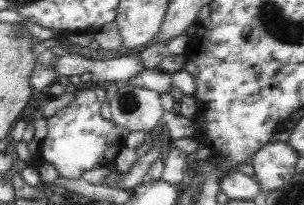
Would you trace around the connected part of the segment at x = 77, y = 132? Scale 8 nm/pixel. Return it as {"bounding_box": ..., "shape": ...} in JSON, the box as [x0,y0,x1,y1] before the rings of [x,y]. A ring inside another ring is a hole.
{"bounding_box":[41,88,123,179],"shape":[[[103,88],[83,90],[67,107],[53,115],[55,123],[47,123],[49,133],[41,143],[41,157],[55,165],[55,169],[59,171],[58,175],[79,179],[83,171],[107,166],[115,161],[123,146],[123,140],[119,137],[118,127],[114,122],[101,116],[105,93],[106,90]]]}

